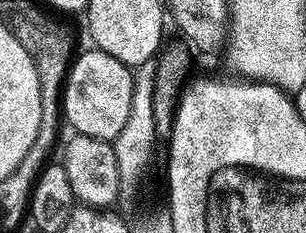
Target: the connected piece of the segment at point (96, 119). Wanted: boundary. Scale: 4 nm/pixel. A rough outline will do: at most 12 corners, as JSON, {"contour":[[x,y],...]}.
{"contour":[[75,55],[62,118],[112,142],[130,120],[133,67]]}

